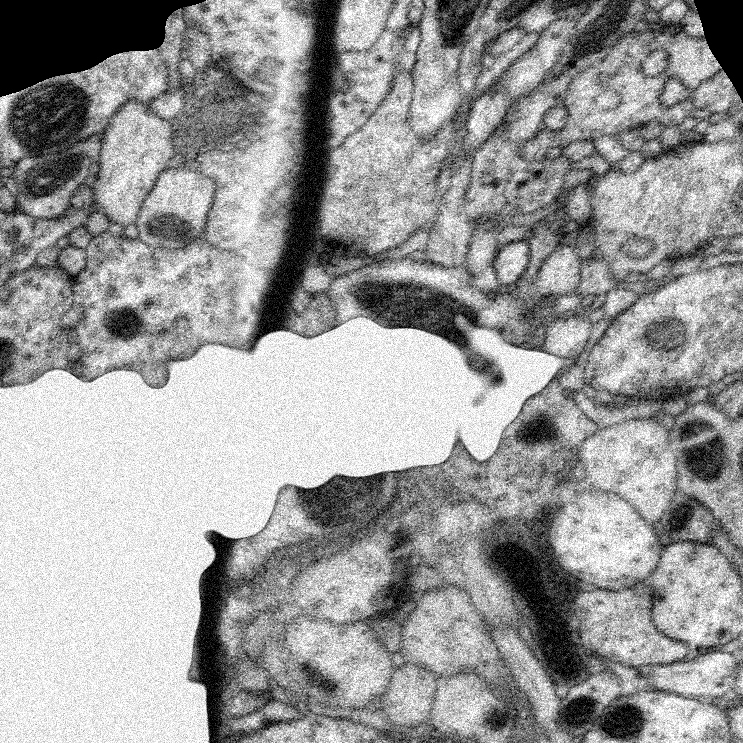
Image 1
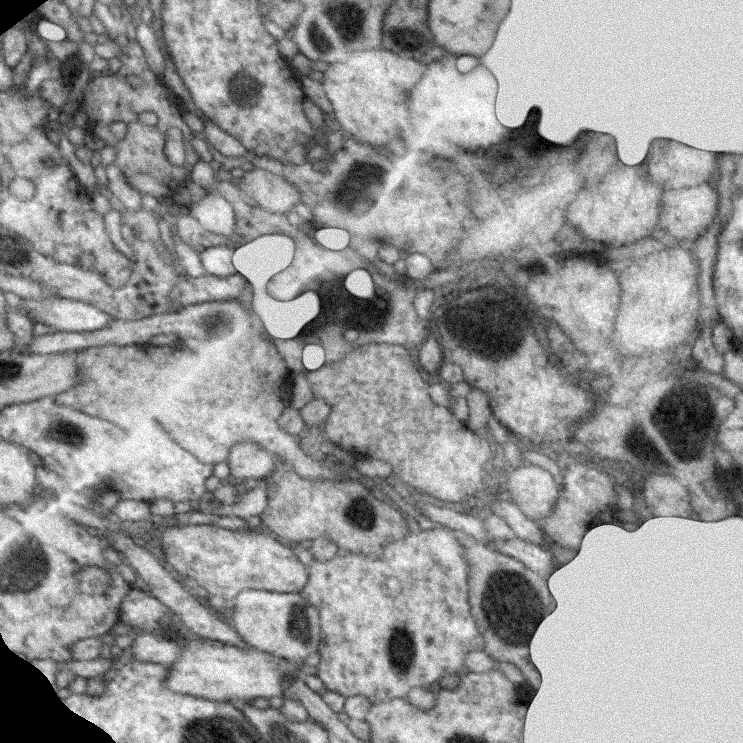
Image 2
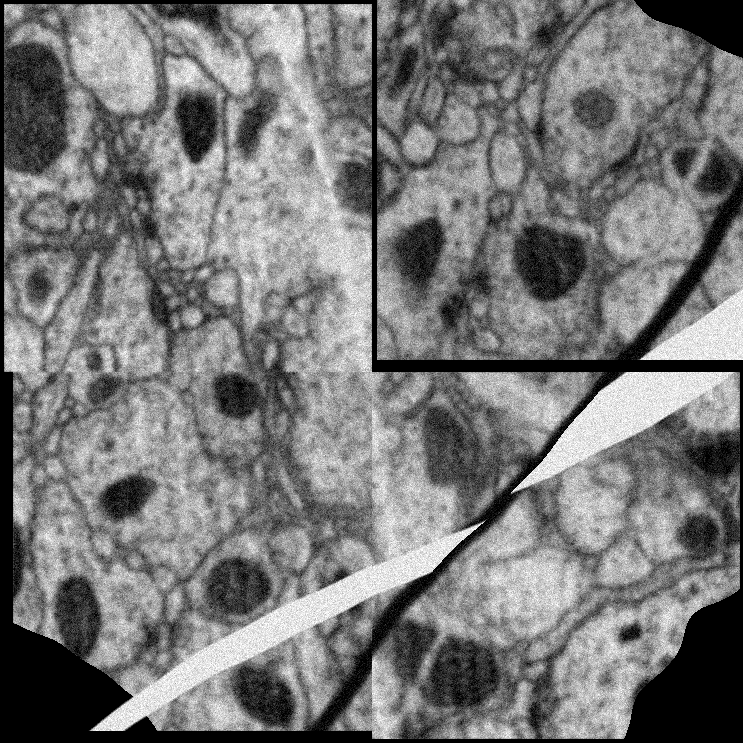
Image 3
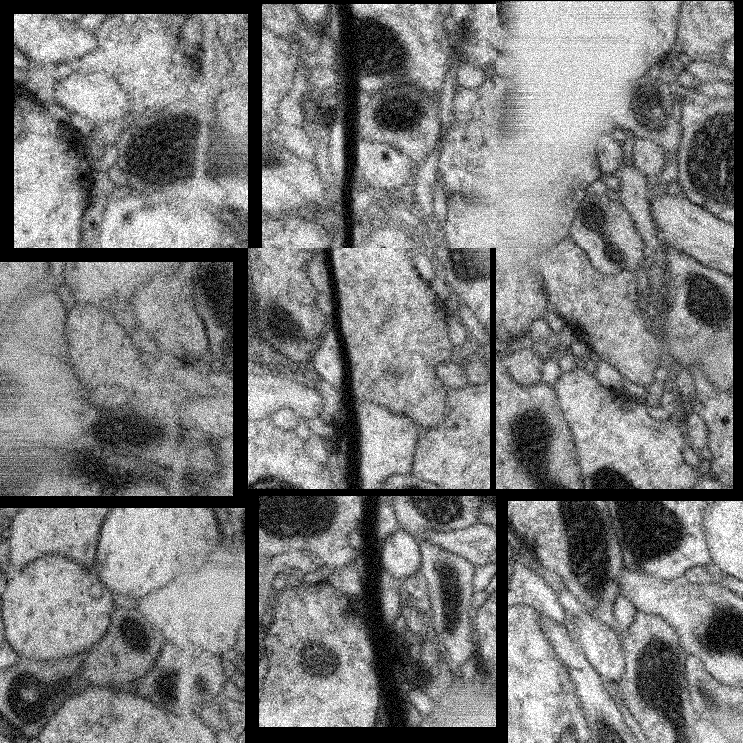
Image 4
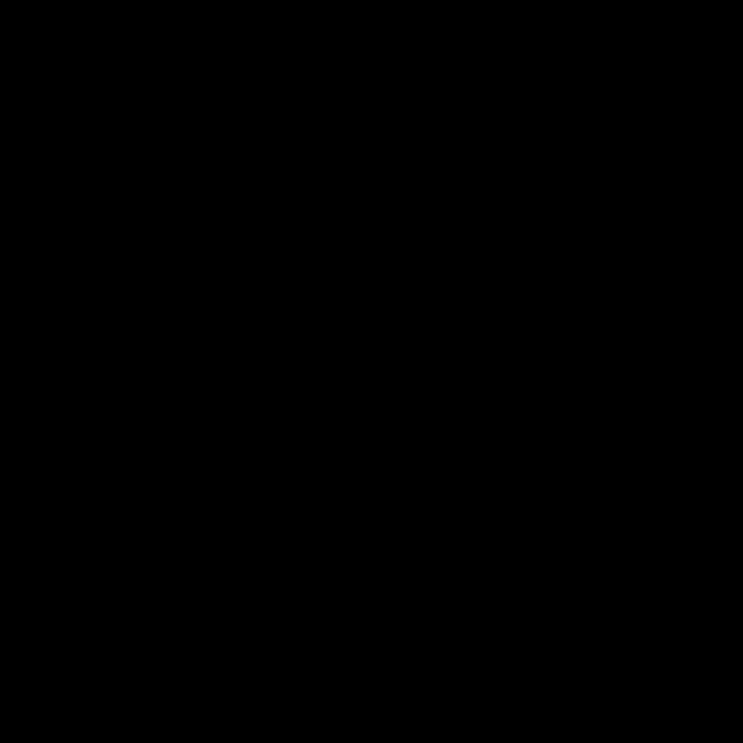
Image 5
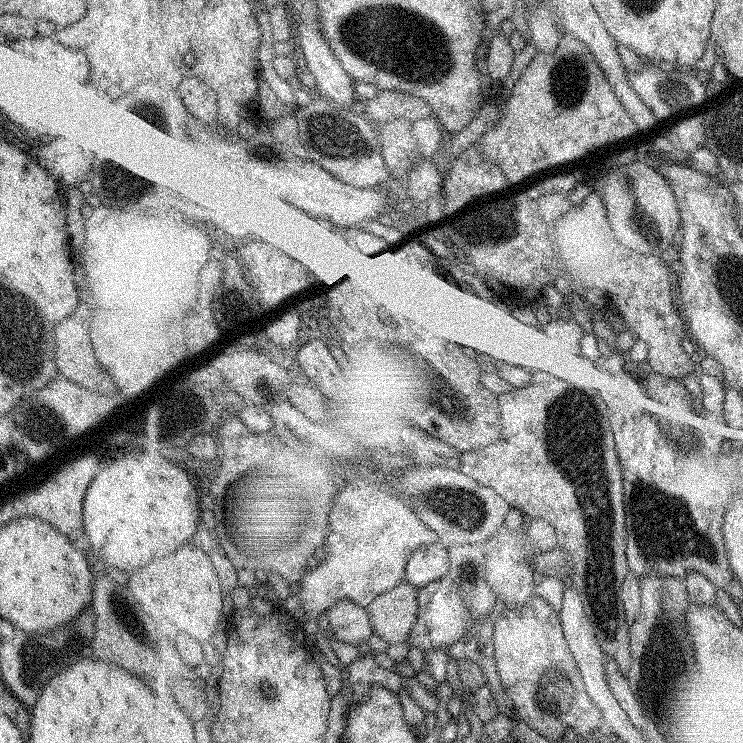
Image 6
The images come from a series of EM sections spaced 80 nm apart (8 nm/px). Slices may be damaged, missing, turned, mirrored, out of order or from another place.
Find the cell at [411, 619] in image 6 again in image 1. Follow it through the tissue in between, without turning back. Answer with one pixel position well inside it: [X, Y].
[558, 275]

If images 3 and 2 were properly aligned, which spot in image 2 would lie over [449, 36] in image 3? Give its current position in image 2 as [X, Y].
[136, 182]

